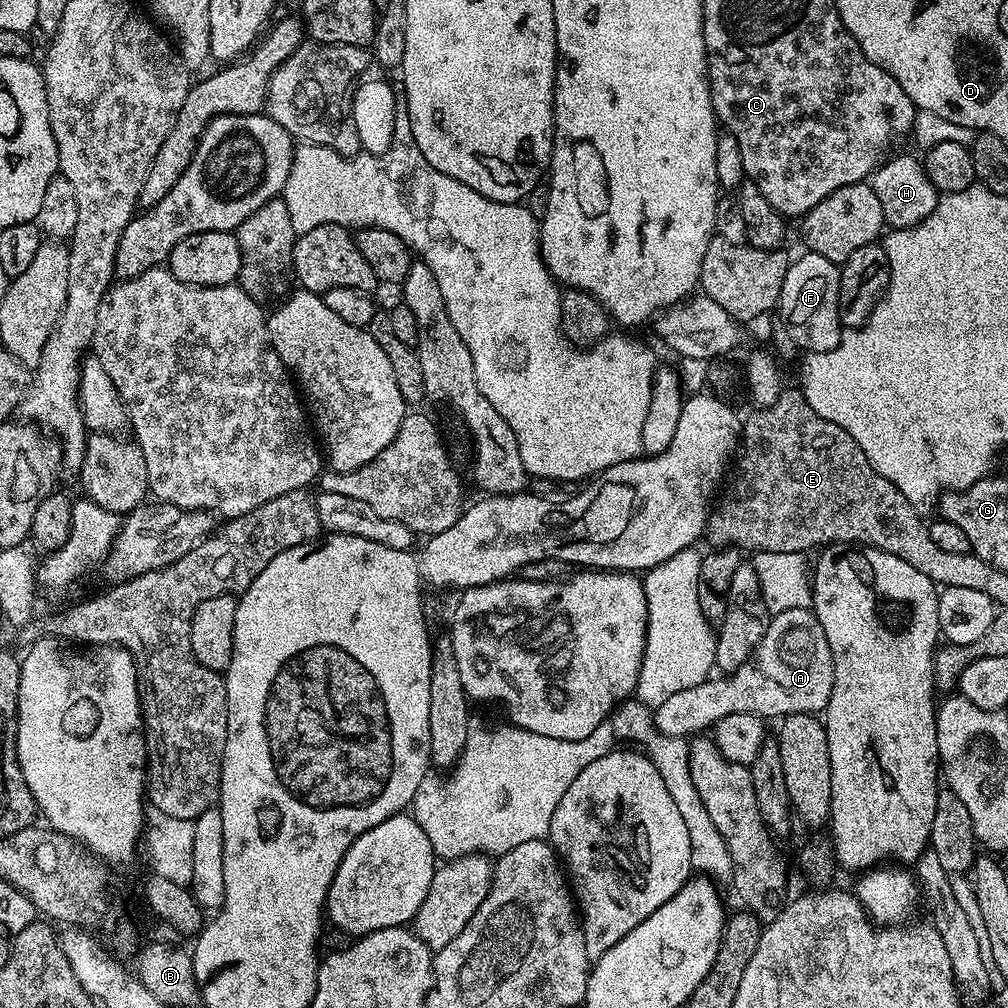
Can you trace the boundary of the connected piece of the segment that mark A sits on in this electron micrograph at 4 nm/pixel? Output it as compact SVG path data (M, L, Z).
M795 608L775 613L769 619L768 629L764 631L762 642L752 653L752 659L738 666L736 672L720 678L724 680L716 679L706 679L698 686L690 686L690 690L681 690L679 694L666 698L662 706L654 709L657 730L662 734L692 738L697 734L707 733L704 732L707 728L708 731L715 729L716 723L726 718L726 714L755 712L761 718L769 718L768 716L783 718L799 712L823 713L834 682L834 666L830 654L830 642L826 642L826 630L822 630L815 612L807 608Z

